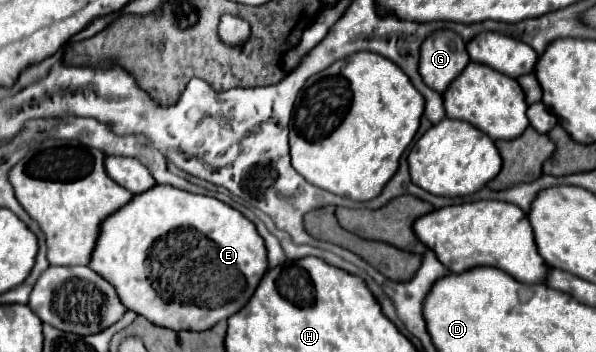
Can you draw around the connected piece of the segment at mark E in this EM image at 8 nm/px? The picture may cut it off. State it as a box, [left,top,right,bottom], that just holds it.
[88,184,268,330]

